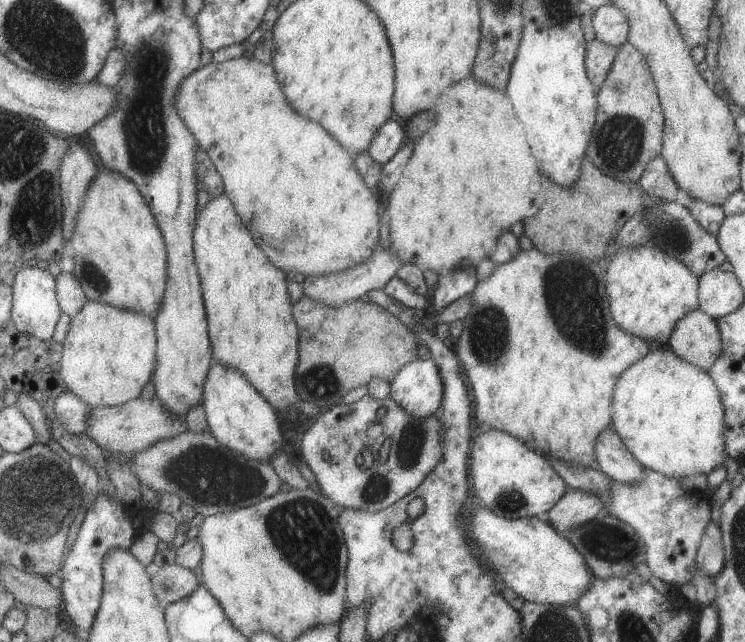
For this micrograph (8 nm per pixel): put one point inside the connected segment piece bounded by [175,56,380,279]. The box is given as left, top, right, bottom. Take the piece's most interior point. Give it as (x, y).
(297, 190)

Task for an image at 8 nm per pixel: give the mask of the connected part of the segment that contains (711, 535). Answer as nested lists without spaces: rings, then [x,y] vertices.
[[[713,520],[706,526],[701,539],[696,563],[698,569],[712,578],[719,574],[725,564],[725,547],[721,527]]]

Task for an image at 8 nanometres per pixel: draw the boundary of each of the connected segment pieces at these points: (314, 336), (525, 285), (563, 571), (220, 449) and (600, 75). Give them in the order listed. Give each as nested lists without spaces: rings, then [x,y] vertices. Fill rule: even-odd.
[[[306,294],[293,305],[293,316],[299,331],[299,362],[294,380],[299,398],[317,405],[320,410],[342,405],[343,396],[359,385],[368,385],[375,377],[390,383],[406,365],[417,360],[416,336],[396,316],[372,301],[352,300],[346,305],[331,307]]]
[[[536,248],[532,250],[520,250],[516,257],[509,262],[496,264],[496,268],[490,276],[482,278],[473,291],[471,308],[464,320],[464,331],[458,340],[456,355],[462,365],[462,371],[468,378],[468,384],[472,388],[474,406],[476,406],[476,418],[480,422],[490,422],[492,429],[497,429],[519,440],[522,440],[530,449],[540,454],[550,455],[565,459],[568,463],[581,465],[582,467],[597,468],[594,455],[596,438],[608,428],[611,428],[611,401],[613,389],[622,373],[632,364],[641,360],[649,348],[643,339],[629,334],[616,325],[610,308],[608,308],[608,294],[606,294],[606,280],[604,280],[604,268],[600,266],[598,258],[586,259],[576,254],[553,253],[548,255]]]
[[[486,506],[478,508],[474,514],[468,514],[467,517],[467,531],[471,542],[480,547],[488,559],[490,569],[496,571],[506,587],[526,601],[548,605],[575,604],[589,588],[594,574],[588,569],[582,554],[574,548],[566,536],[558,533],[548,522],[541,521],[536,516],[508,519],[491,512]]]
[[[187,430],[179,436],[159,441],[147,450],[133,453],[129,464],[138,481],[148,485],[158,493],[160,498],[166,492],[179,496],[182,502],[190,505],[196,513],[202,514],[204,517],[250,507],[277,494],[283,484],[270,462],[251,460],[225,448],[209,430],[202,433],[192,433]]]
[[[598,38],[587,44],[585,70],[595,88],[602,87],[605,82],[619,48],[606,45]]]

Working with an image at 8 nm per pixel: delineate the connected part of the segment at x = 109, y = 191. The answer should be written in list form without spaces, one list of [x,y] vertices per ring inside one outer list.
[[[111,169],[98,172],[85,194],[78,224],[65,251],[76,263],[72,273],[80,282],[86,299],[143,313],[155,320],[165,290],[168,264],[165,241],[148,204],[132,180]]]

